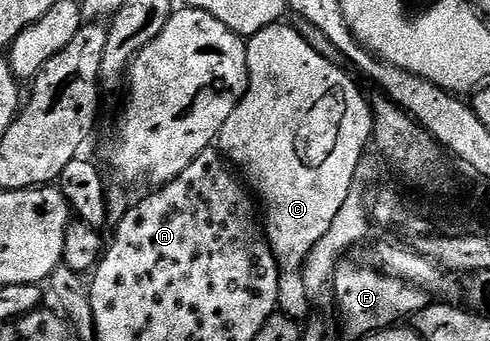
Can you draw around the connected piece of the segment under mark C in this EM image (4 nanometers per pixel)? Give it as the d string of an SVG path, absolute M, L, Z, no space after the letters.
M286 22L270 24L246 40L246 65L250 71L250 84L228 122L224 122L216 144L260 201L266 240L278 258L281 315L302 322L312 308L312 301L304 292L303 260L327 233L340 206L355 187L358 165L364 159L362 151L366 144L368 148L374 134L374 114L370 110L370 100L362 97L345 67L316 54L316 50L300 38L297 27L290 25L289 28Z

